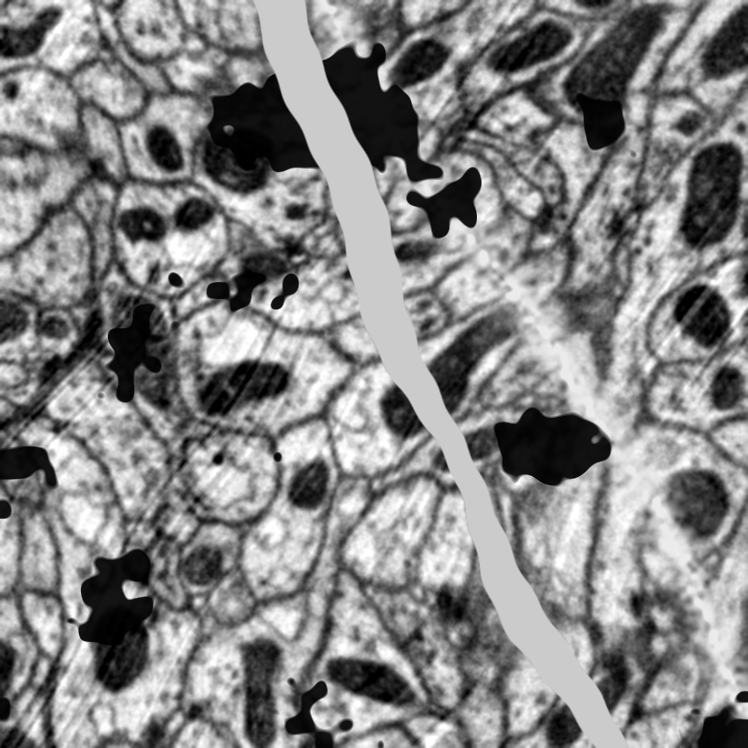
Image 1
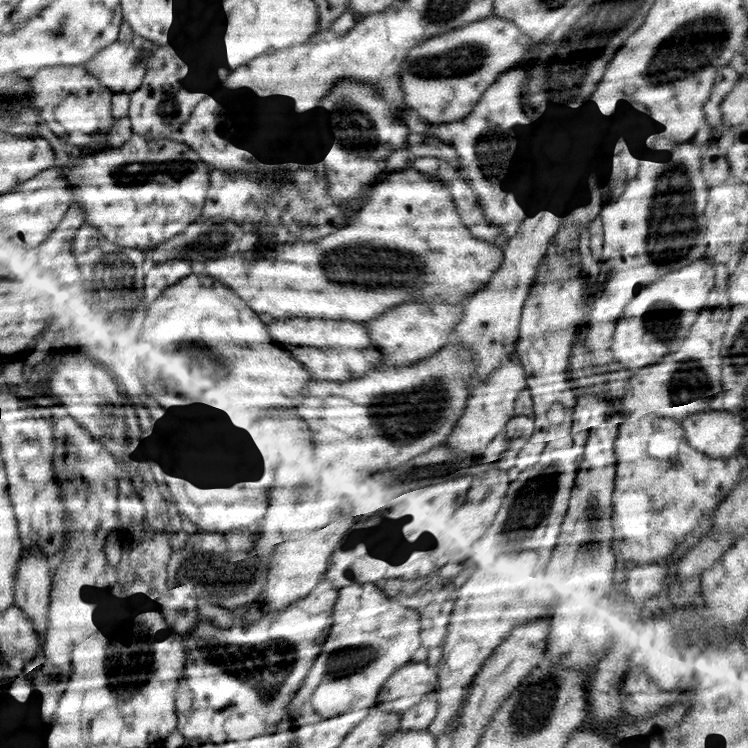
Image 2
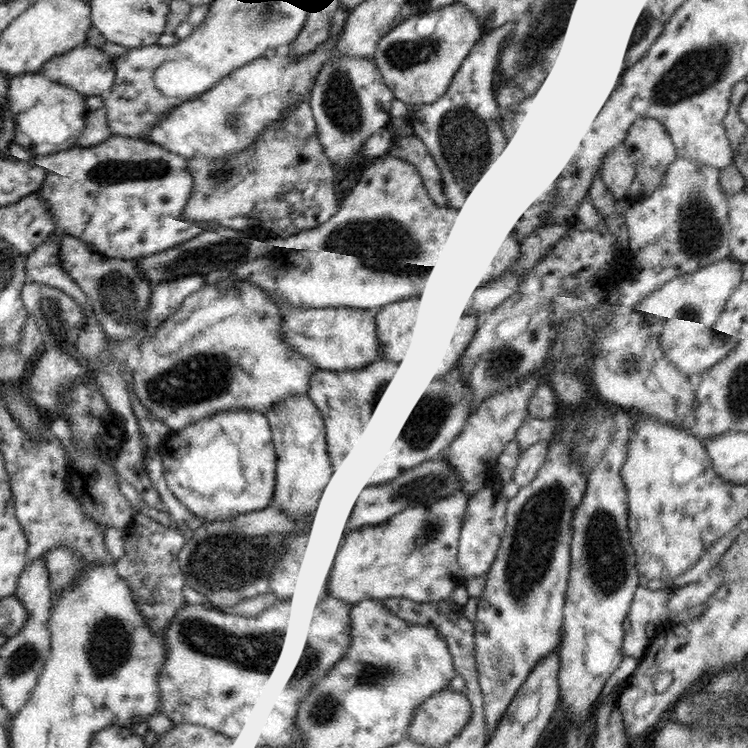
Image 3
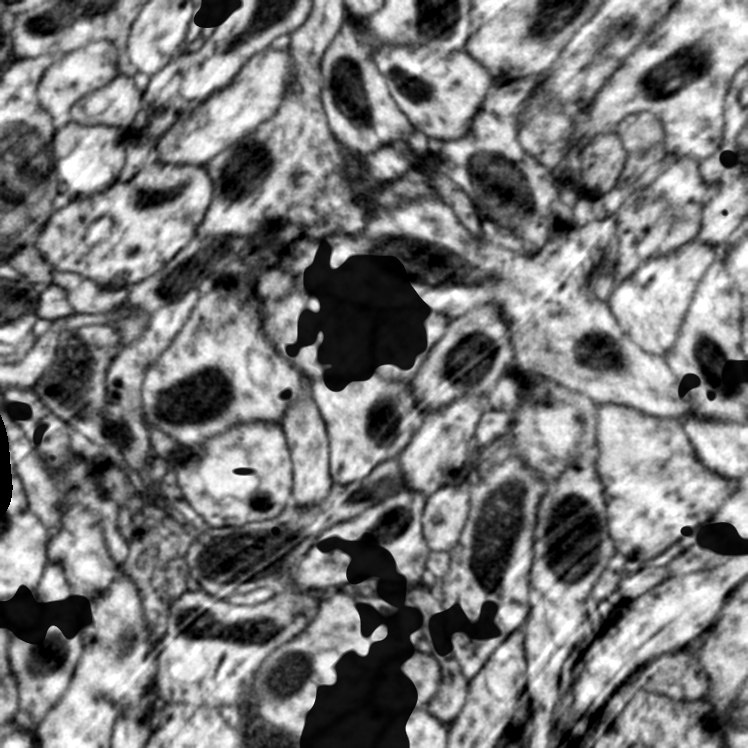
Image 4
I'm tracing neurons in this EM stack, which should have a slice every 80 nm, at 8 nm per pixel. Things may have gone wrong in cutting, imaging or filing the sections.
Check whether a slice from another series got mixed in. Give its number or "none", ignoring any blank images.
none

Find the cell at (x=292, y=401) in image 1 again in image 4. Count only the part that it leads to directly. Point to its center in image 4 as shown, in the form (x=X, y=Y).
(x=205, y=377)

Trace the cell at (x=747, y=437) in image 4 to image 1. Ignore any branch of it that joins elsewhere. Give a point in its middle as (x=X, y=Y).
(x=744, y=442)

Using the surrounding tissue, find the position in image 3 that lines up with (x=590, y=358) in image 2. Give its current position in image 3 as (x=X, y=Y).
(x=636, y=364)

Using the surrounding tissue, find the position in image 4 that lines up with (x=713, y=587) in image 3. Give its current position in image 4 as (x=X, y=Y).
(x=683, y=569)

